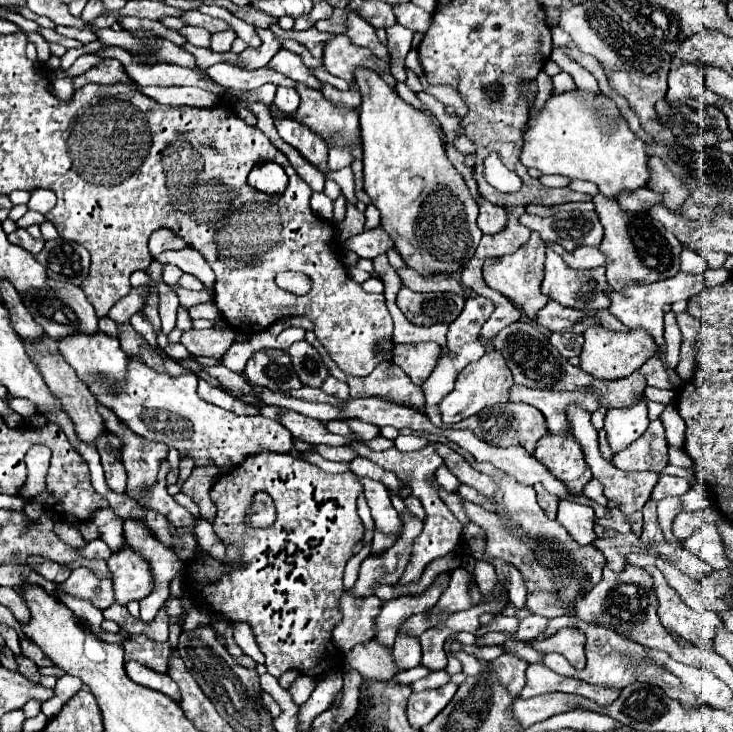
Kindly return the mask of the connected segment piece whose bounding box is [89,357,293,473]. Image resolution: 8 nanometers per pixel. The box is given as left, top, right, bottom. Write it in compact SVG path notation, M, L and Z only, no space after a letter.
M129 357L127 375L121 383L113 383L107 377L95 377L91 379L89 387L95 399L113 409L133 433L153 441L163 441L167 447L175 447L179 453L189 453L195 465L215 463L223 469L221 473L231 473L251 453L259 453L263 449L277 453L291 451L293 437L279 421L267 419L263 415L239 417L231 411L211 405L199 399L197 381L199 377L191 373L179 377L157 373L141 359Z

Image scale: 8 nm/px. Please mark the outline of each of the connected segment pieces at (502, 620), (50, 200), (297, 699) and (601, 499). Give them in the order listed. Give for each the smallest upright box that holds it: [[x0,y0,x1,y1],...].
[[475,613,519,637],[27,189,55,213],[287,675,315,705],[585,479,608,507]]

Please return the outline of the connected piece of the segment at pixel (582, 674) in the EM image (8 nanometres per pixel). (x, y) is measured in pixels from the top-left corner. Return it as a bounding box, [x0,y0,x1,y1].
[537,617,699,707]

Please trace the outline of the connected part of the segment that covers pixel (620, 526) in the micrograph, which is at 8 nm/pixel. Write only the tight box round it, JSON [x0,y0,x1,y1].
[595,509,631,533]

